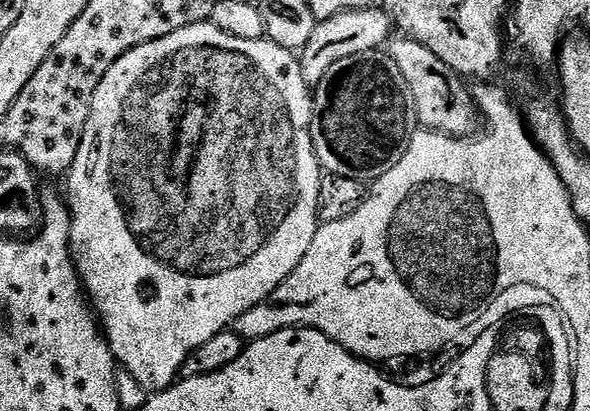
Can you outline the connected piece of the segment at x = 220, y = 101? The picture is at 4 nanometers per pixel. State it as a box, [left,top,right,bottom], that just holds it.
[65,21,324,393]

